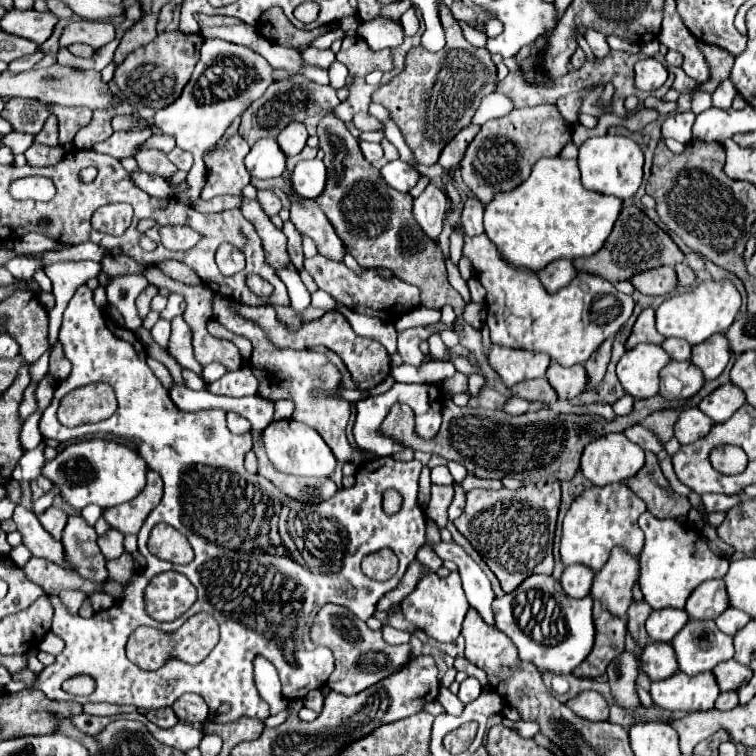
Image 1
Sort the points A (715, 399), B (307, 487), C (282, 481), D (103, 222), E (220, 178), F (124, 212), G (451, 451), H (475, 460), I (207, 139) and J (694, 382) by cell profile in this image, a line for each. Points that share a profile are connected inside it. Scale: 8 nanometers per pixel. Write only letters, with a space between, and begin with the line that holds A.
A
B C
D F
E
G H
I
J

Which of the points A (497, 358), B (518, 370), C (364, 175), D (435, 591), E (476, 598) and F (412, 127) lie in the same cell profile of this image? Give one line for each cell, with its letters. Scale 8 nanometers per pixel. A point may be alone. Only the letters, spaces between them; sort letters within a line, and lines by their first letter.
A B
C
D
E
F

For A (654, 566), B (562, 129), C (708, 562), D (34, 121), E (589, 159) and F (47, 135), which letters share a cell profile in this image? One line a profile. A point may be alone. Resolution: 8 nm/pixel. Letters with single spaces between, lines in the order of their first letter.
A C
B
D
E
F

